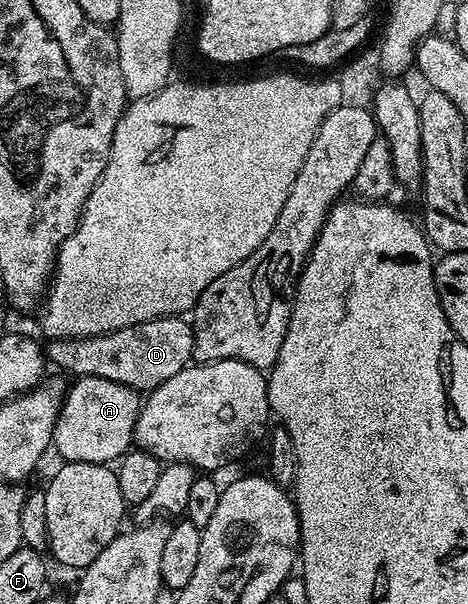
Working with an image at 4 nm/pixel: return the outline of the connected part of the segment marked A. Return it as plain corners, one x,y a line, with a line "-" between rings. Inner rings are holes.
77,377
71,387
67,387
66,393
60,403
60,415
56,421
56,427
52,433
52,446
61,454
64,462
99,462
112,464
121,457
122,450
116,446
127,447
133,441
136,433
136,421
140,415
142,398
135,390
122,384
114,384
114,380
102,380
101,378

